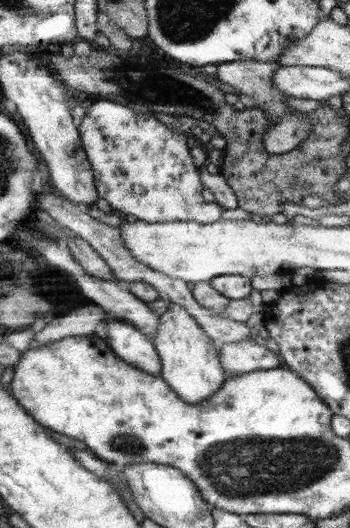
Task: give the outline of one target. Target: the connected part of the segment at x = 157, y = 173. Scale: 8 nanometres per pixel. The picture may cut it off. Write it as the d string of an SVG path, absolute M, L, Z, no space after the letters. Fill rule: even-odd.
M102 99L96 102L91 102L86 106L85 118L80 122L81 138L83 139L84 149L87 151L88 160L92 162L93 170L96 171L96 186L101 199L106 200L113 209L121 211L125 215L135 216L137 221L147 223L163 223L163 222L190 222L211 224L221 220L221 206L205 202L201 196L201 186L199 170L195 168L193 159L189 150L187 150L187 136L185 133L177 134L173 130L169 130L163 122L159 122L155 116L151 116L150 112L135 113L132 108L122 105L121 103Z

